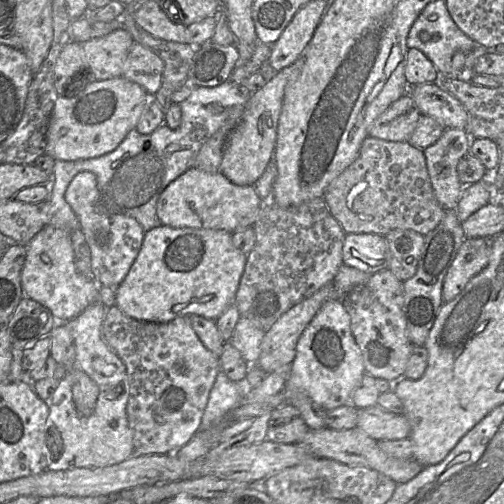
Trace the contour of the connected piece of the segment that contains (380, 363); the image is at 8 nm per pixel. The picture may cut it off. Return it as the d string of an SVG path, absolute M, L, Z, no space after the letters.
M389 269L379 270L371 274L366 284L346 294L342 301L350 315L352 333L361 350L365 372L395 385L404 378L412 348L403 311L403 282Z

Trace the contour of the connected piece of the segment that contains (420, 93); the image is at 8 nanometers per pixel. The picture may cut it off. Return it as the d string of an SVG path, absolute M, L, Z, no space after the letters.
M439 81L410 86L407 94L413 98L421 115L434 118L444 128L466 130L468 115L463 104L444 90Z

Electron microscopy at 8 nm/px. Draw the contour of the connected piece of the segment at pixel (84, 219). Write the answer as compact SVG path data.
M91 172L76 175L69 184L65 199L75 213L91 252L92 277L99 286L116 288L128 274L139 254L145 231L134 219L125 215L105 215L98 211L99 190Z

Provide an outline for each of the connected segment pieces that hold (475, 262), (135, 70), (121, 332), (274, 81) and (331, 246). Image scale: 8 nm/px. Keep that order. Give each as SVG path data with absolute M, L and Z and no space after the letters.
M468 238L461 245L443 281L444 302L453 300L465 288L472 277L480 273L488 264L490 256L489 239Z
M134 41L124 65L122 77L139 84L153 96L161 87L163 71L163 60L149 48Z
M113 305L106 309L102 335L107 346L126 367L129 383L127 416L135 452L163 455L183 447L200 428L209 393L221 371L219 357L204 346L187 317L178 317L168 323L142 322L127 316L117 305Z
M299 57L251 95L239 123L226 141L220 167L220 172L233 184L253 186L265 172L273 155L275 157L278 121L285 88L288 82L299 74L301 65L302 60Z
M272 198L266 199L253 226L256 243L247 256L234 305L241 317L250 319L266 332L290 309L333 281L344 264L342 248L346 233L330 213L324 198L314 198L289 208L279 207Z

